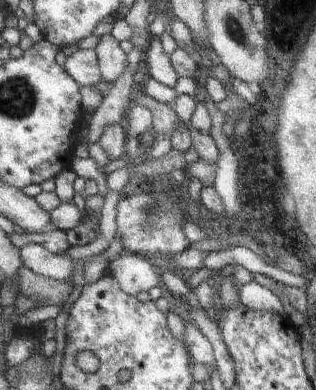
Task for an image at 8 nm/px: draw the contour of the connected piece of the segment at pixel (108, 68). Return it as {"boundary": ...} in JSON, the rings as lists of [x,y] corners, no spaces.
{"boundary":[[[114,34],[102,36],[101,39],[96,52],[103,70],[103,78],[114,84],[128,68],[128,54]]]}

